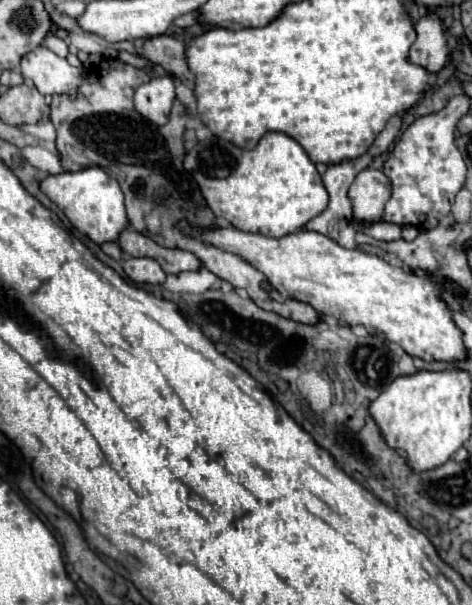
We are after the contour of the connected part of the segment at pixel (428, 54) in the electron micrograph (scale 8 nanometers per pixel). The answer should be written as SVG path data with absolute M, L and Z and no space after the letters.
M424 16L416 22L416 42L410 48L408 60L422 66L430 74L438 74L448 62L448 44L442 20Z

